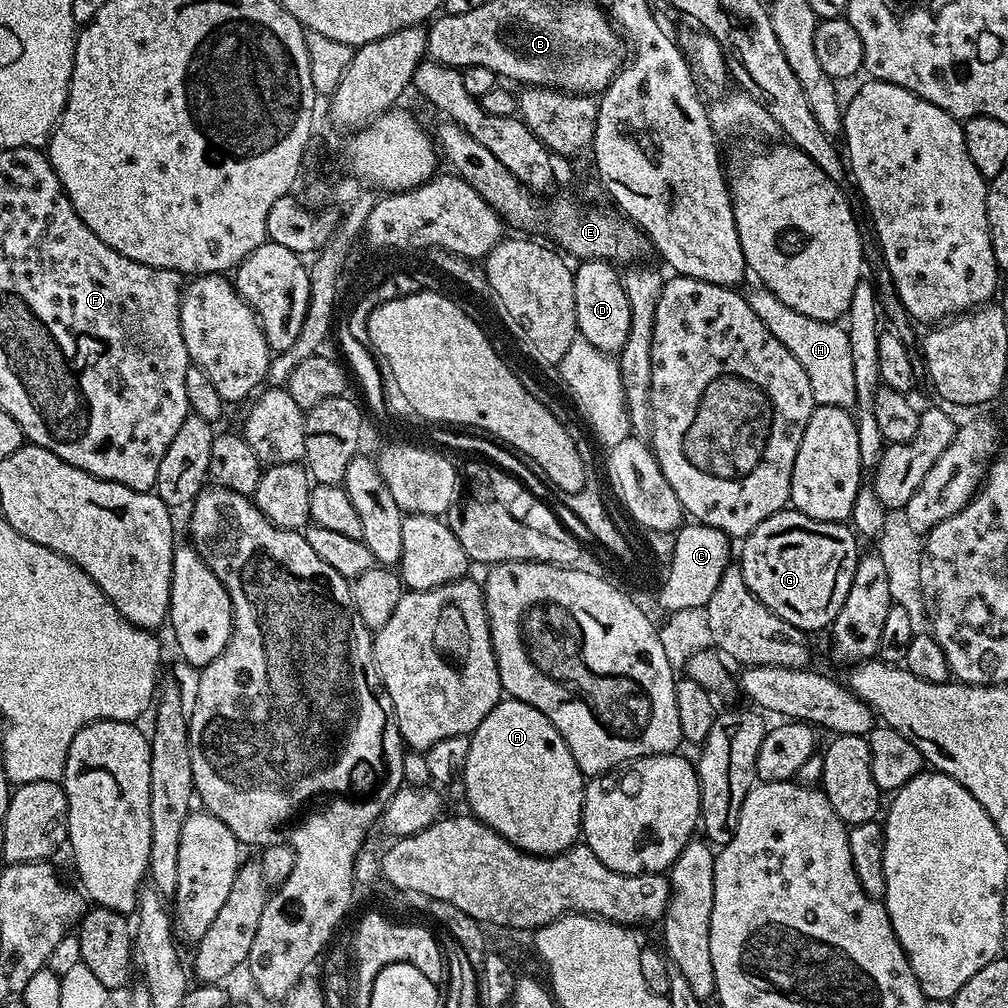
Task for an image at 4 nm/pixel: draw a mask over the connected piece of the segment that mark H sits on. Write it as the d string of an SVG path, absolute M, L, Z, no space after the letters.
M756 286L753 292L747 293L748 305L758 318L798 358L802 370L806 370L806 378L810 378L810 390L814 394L817 405L829 404L839 408L851 409L855 405L854 367L850 356L850 342L847 331L839 323L826 320L815 320L798 314L798 310L790 310L786 302L779 300L769 288Z

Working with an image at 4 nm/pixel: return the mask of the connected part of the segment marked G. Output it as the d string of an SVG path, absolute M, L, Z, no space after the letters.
M788 506L766 518L749 536L743 537L744 549L741 552L739 549L738 567L744 575L746 586L771 612L790 622L790 626L812 634L819 628L827 629L846 602L856 563L862 555L861 549L856 549L856 540L857 533L847 523L815 520Z

